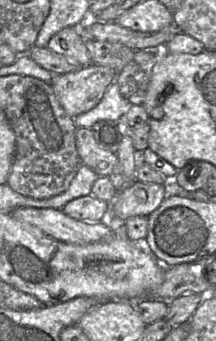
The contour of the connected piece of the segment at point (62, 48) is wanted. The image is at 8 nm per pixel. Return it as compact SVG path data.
M67 27L56 33L48 42L47 48L51 51L67 57L83 67L92 64L86 48L86 41L83 40L76 27Z

